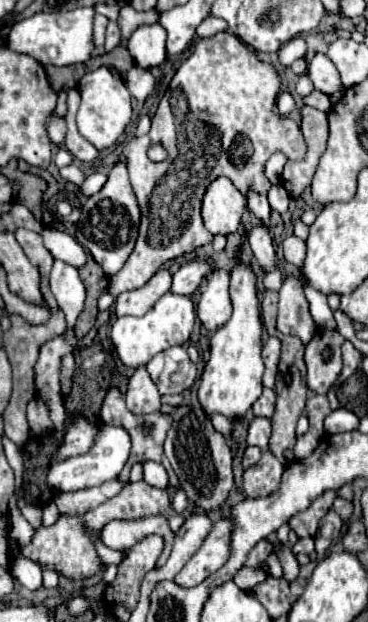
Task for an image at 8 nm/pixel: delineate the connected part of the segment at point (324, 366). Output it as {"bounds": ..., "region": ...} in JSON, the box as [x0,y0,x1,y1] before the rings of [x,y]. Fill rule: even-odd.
{"bounds":[305,330,343,394],"region":[[[317,330],[305,348],[307,386],[315,394],[327,394],[341,372],[343,336],[337,330]]]}

